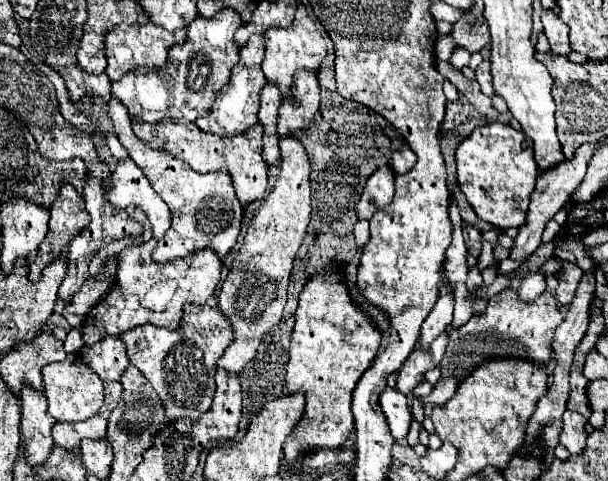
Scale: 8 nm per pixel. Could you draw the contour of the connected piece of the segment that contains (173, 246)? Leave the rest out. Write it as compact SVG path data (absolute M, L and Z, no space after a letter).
M117 98L109 100L109 116L111 116L111 120L115 124L115 132L121 140L121 144L127 148L131 160L145 172L153 190L163 198L163 202L171 210L171 228L157 242L157 246L153 250L153 260L167 262L167 260L191 256L193 252L199 252L205 248L211 248L213 252L217 252L219 260L223 260L237 242L241 218L243 218L243 208L235 196L231 176L223 170L209 172L209 174L197 174L185 162L175 160L173 156L169 156L165 152L151 150L131 130L131 120L129 120L127 108Z

